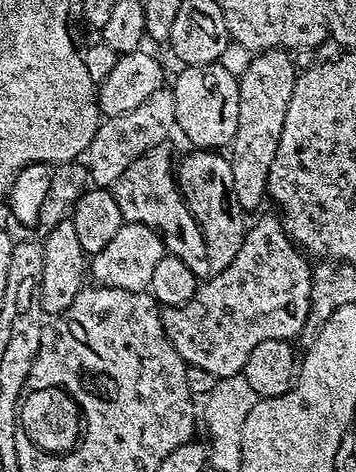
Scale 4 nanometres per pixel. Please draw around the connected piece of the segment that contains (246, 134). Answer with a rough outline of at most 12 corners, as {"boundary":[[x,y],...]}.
{"boundary":[[258,51],[239,75],[227,148],[235,197],[266,202],[299,67]]}

